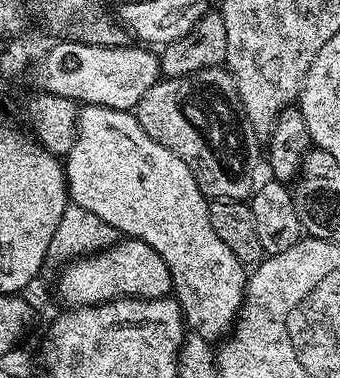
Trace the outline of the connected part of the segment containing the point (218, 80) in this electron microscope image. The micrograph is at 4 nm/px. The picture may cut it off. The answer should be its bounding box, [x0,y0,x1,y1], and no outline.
[133,66,261,200]

